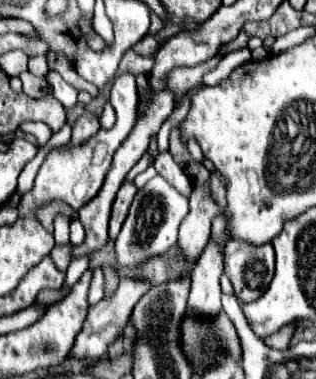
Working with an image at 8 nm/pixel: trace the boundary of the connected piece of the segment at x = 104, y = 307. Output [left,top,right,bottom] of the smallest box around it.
[71,277,151,359]

